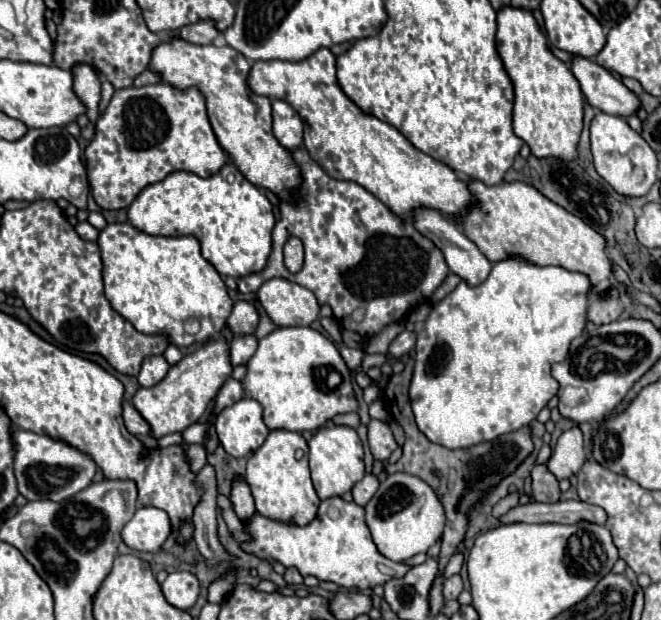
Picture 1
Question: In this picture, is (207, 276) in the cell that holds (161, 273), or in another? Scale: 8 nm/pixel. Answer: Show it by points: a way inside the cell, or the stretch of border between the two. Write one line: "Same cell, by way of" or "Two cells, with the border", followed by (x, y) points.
Same cell, by way of (176, 266), (185, 262), (194, 274), (206, 282)

